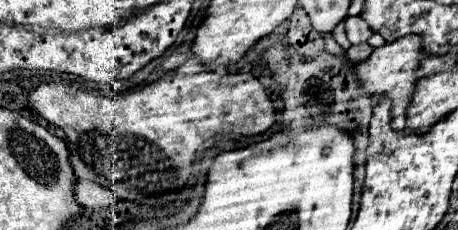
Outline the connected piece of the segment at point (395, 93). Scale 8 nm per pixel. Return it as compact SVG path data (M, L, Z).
M405 36L401 40L375 48L373 54L367 58L367 62L361 62L357 66L357 80L361 82L363 92L371 98L387 96L391 100L391 128L397 132L401 132L405 128L405 110L407 110L411 94L415 90L415 80L417 80L415 72L419 68L421 58L423 58L421 44L419 44L417 36Z

